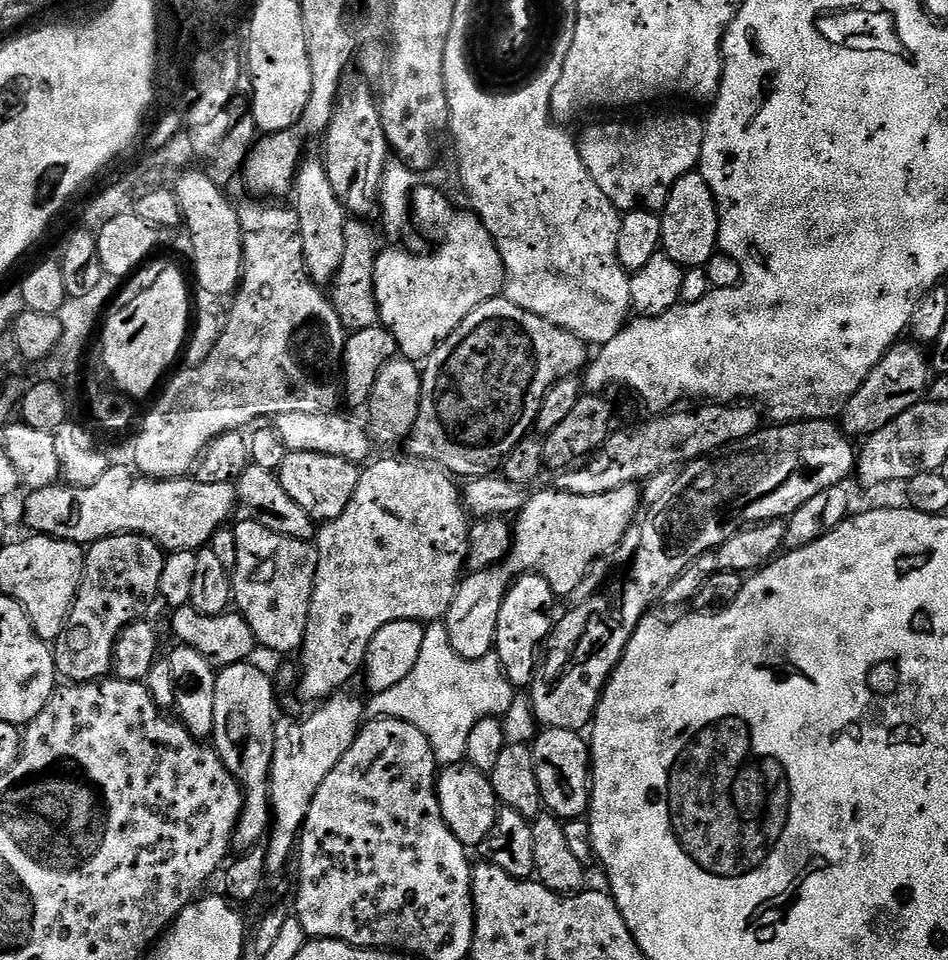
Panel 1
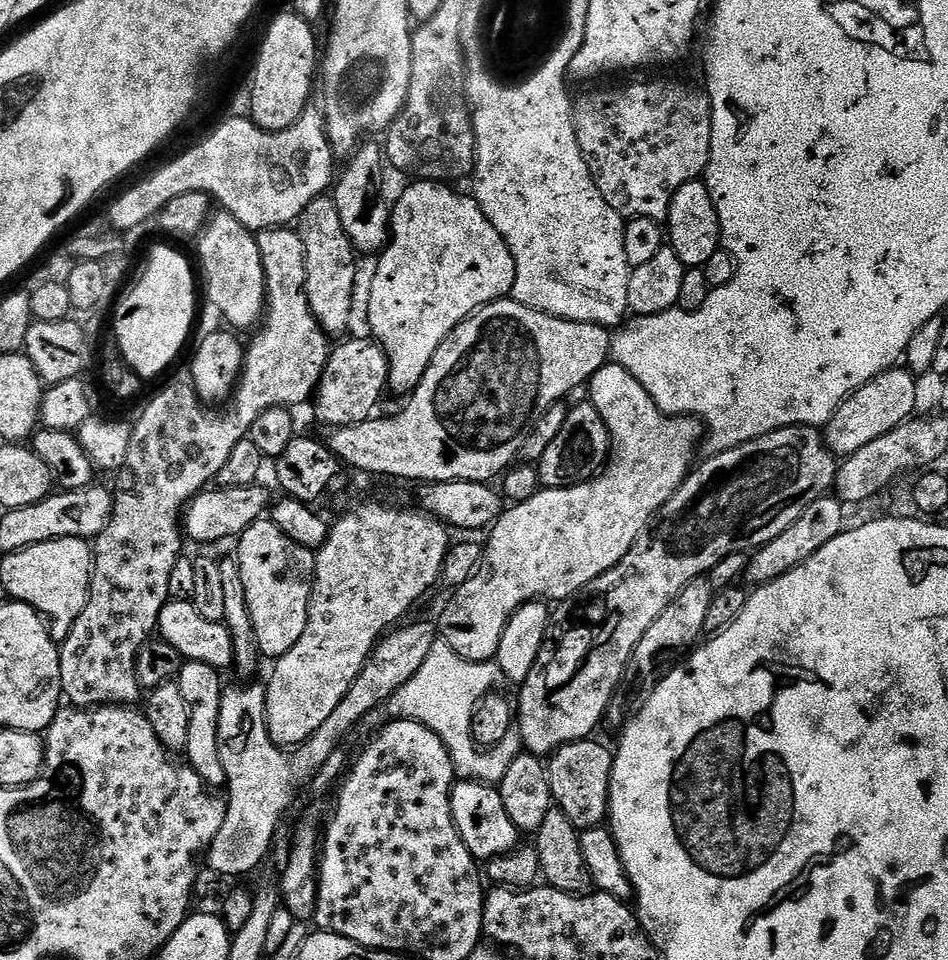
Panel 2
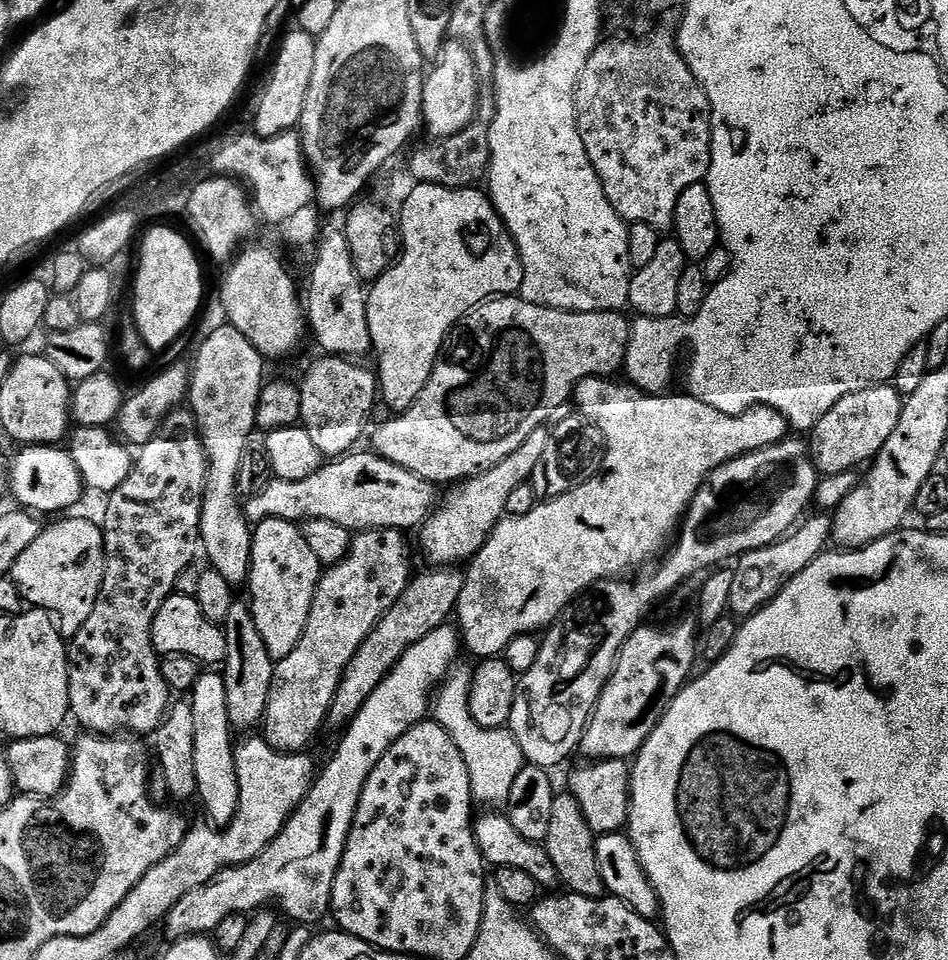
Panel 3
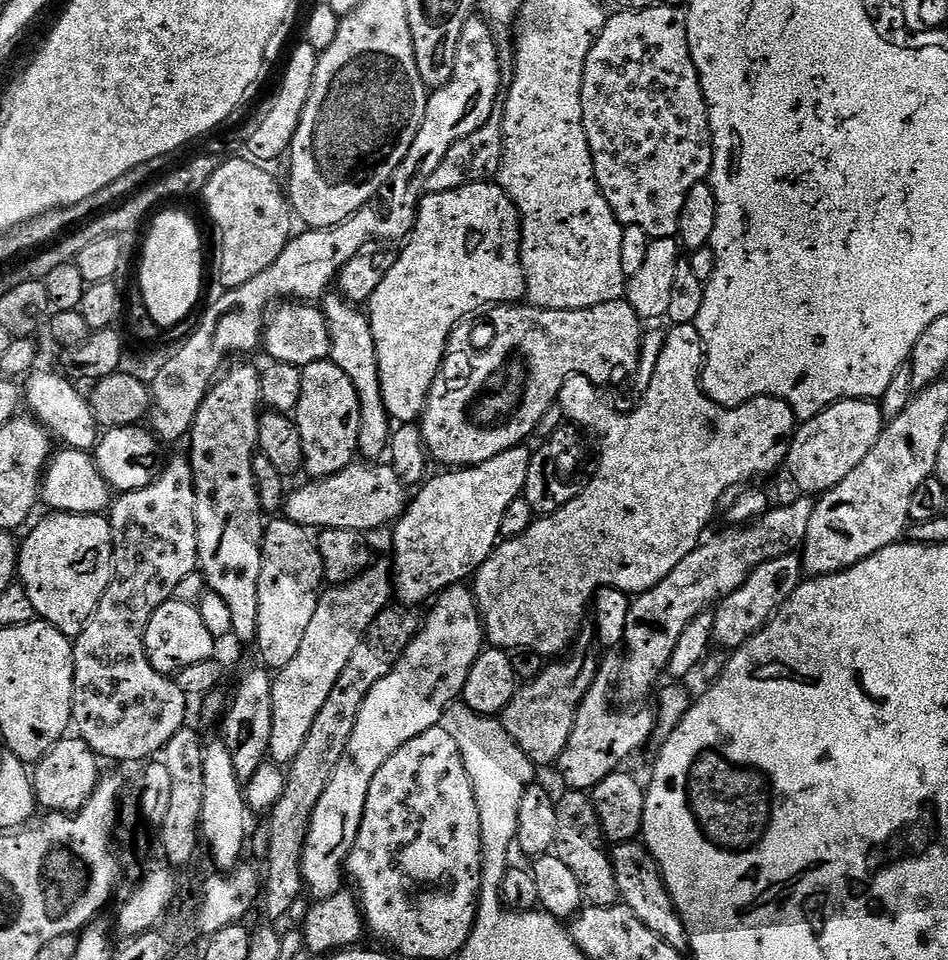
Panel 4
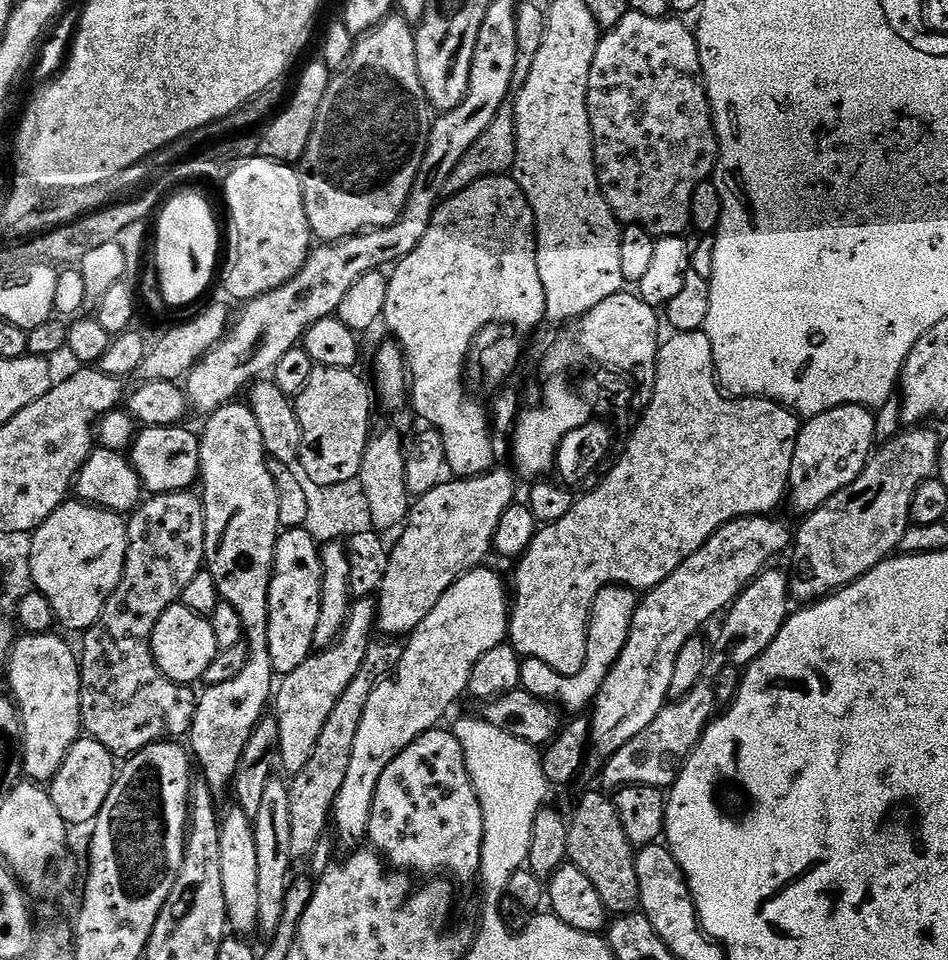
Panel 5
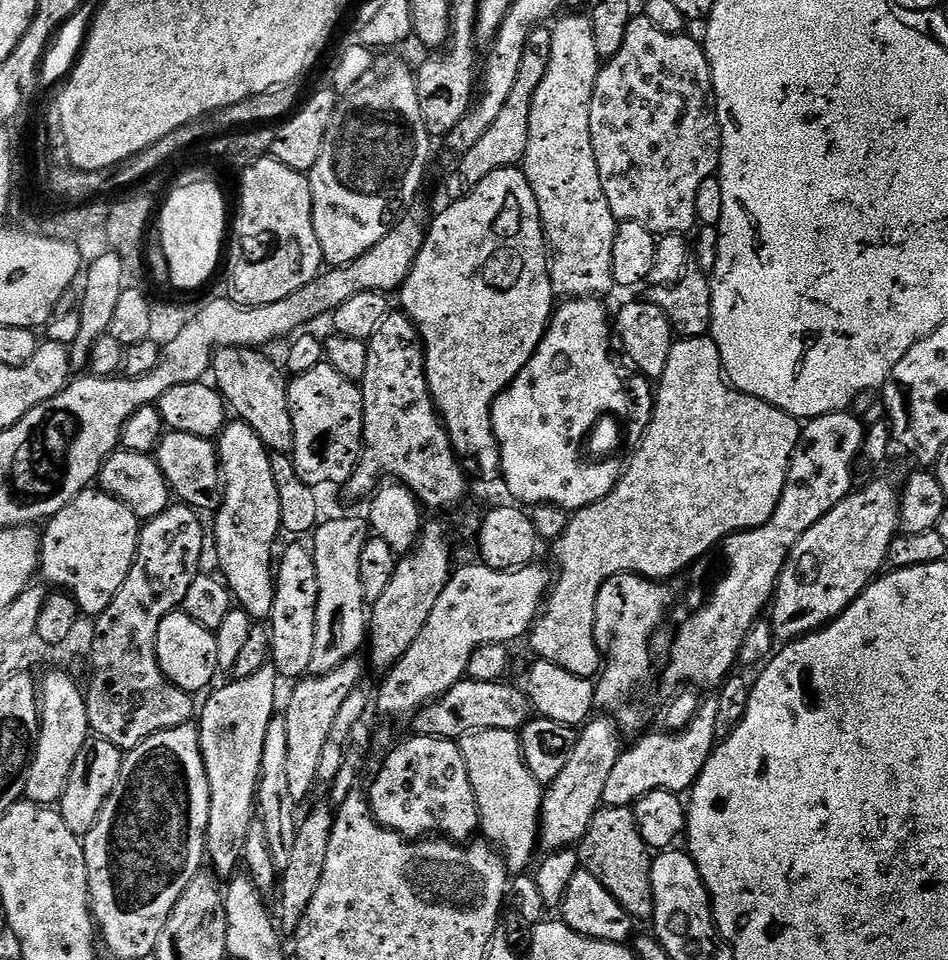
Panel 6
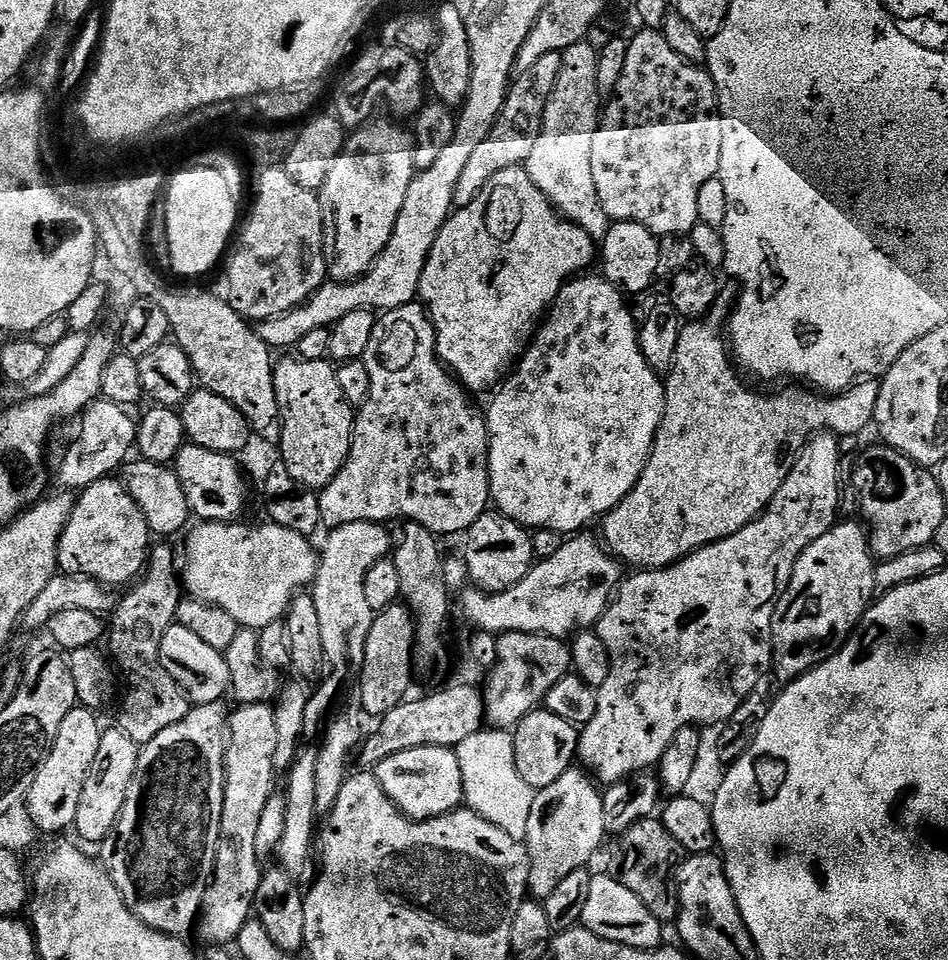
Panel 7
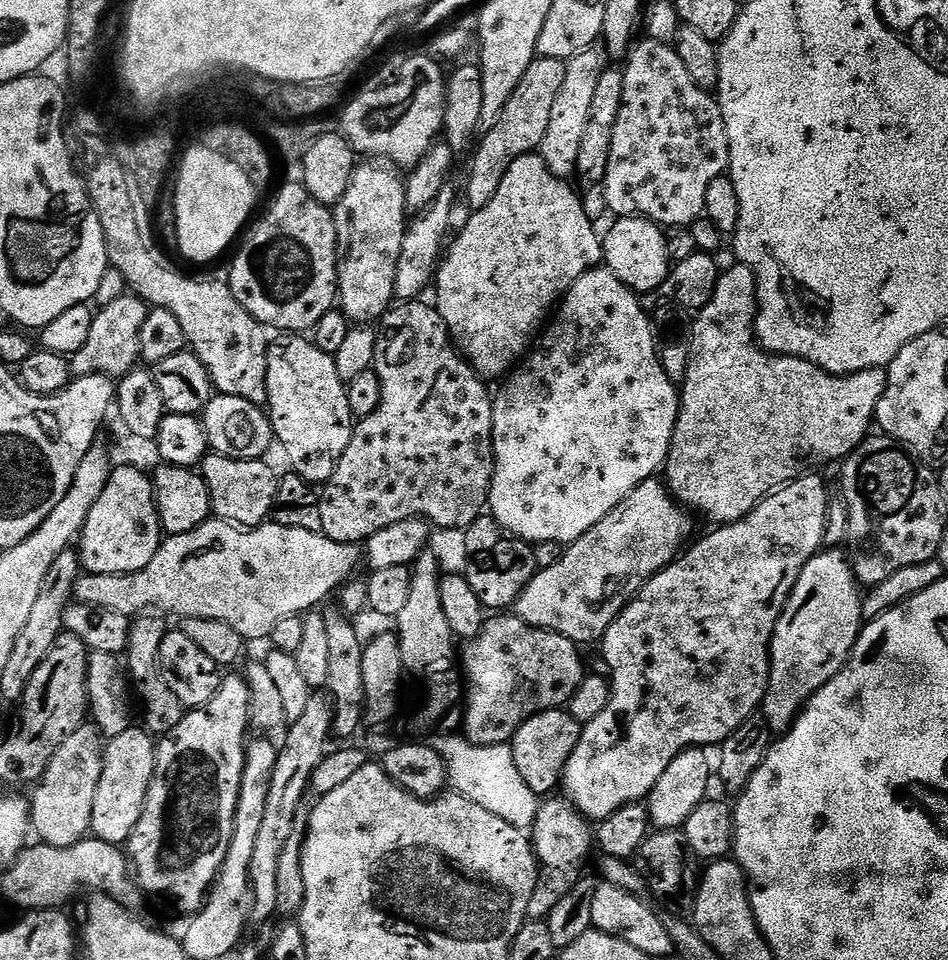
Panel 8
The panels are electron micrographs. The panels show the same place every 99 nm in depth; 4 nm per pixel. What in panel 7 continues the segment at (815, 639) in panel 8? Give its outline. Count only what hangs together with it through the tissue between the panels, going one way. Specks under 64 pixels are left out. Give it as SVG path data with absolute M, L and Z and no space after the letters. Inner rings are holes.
M838 522L822 538L812 543L794 566L794 574L782 594L772 619L772 660L784 678L795 678L820 663L823 648L831 649L852 635L877 595L874 586L877 557L872 555L872 541L863 523Z

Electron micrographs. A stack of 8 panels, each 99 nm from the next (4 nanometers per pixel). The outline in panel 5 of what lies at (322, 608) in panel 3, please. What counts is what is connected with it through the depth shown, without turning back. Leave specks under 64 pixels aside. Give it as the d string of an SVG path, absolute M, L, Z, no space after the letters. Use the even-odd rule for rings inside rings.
M360 598L348 609L348 615L334 642L327 645L325 652L313 651L294 674L283 677L274 692L274 717L278 726L278 764L288 771L289 777L298 774L306 762L310 762L310 754L314 754L314 746L318 743L318 734L322 734L322 726L326 726L326 718L330 718L330 710L334 710L334 702L342 698L346 686L350 686L354 674L358 674L358 666L362 666L362 658L366 658L366 650L374 636L376 628L376 600Z

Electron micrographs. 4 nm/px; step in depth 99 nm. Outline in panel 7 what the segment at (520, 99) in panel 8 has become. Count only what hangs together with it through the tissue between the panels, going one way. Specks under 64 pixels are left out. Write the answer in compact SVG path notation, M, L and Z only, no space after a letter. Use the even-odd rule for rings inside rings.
M561 53L542 54L542 58L538 58L538 62L530 66L530 70L519 73L513 79L494 130L490 130L486 142L482 142L482 146L474 150L474 155L470 158L466 171L462 173L461 181L458 182L458 190L454 194L456 208L470 206L470 202L478 198L478 194L494 178L494 174L502 174L502 170L507 168L527 165L530 154L534 154L534 145L538 143L544 125L544 111L548 99L558 82L558 74L562 74L563 61Z

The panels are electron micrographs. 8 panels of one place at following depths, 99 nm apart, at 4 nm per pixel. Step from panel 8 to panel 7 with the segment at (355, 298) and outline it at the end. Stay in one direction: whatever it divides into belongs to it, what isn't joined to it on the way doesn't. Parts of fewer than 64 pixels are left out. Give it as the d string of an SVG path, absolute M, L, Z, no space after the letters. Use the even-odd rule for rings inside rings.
M381 118L373 119L371 122L364 125L363 128L357 128L351 133L344 141L344 149L338 154L338 158L335 159L334 166L331 167L330 174L323 188L319 189L318 195L320 203L324 209L324 230L330 237L330 251L327 253L328 257L328 275L333 281L336 282L351 282L357 280L360 276L370 270L370 266L374 266L374 262L390 242L390 238L394 234L396 229L396 223L398 222L398 214L402 214L402 202L406 202L406 192L410 190L410 182L415 178L417 174L416 166L416 142L411 131L408 132L403 128L400 123L395 119L392 120L380 120Z

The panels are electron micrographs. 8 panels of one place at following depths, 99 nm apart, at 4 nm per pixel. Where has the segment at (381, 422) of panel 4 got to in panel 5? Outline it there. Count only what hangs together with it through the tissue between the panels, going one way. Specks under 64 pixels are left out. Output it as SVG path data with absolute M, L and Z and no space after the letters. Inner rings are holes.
M396 428L373 431L362 458L359 478L365 491L367 505L370 506L372 527L381 534L388 534L391 528L399 529L407 521L410 511L410 495L406 482L406 441Z

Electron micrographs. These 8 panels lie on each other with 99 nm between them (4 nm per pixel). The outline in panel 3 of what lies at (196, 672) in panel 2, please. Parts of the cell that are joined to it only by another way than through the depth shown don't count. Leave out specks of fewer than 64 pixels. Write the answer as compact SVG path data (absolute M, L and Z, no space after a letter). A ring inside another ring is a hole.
M201 671L190 693L194 710L194 767L198 773L196 796L204 803L203 815L213 825L225 826L234 819L239 804L238 773L235 770L234 729L227 713L226 686L219 671Z

